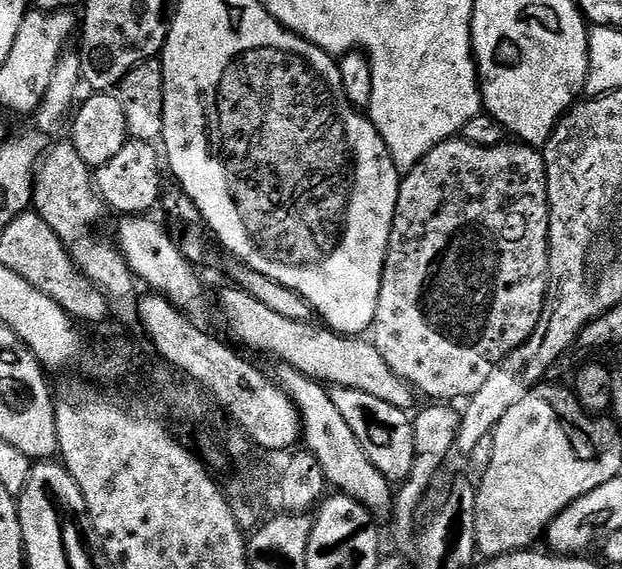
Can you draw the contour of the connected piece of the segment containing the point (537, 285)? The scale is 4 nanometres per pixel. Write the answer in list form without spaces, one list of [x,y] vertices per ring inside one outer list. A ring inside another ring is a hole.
[[[463,139],[439,143],[413,169],[401,178],[401,190],[395,207],[395,219],[389,236],[389,250],[385,256],[385,270],[379,287],[375,319],[371,330],[373,346],[387,359],[387,367],[413,386],[425,399],[437,403],[453,403],[456,397],[468,399],[487,383],[491,371],[513,349],[529,338],[539,323],[549,290],[549,192],[545,174],[545,158],[534,146],[524,143],[502,143],[495,147],[475,147]]]

